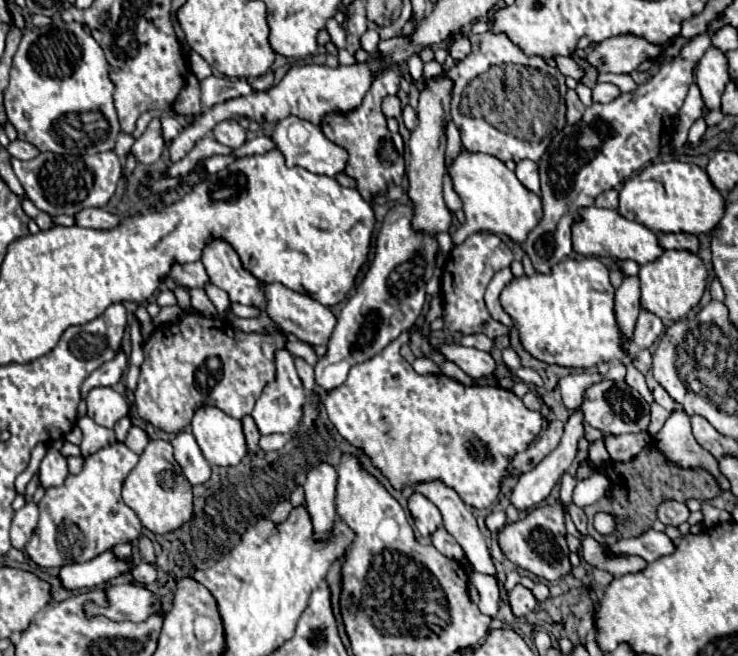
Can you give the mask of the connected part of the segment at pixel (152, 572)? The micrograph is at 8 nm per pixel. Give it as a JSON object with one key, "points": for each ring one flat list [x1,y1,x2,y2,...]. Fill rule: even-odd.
{"points":[[140,562,138,566,132,568,132,576,140,584,150,584,150,582,156,580,156,568,152,564,148,564,148,562]]}

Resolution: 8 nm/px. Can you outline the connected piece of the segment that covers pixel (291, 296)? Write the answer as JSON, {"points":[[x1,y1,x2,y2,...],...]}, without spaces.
{"points":[[264,284,264,296,268,300,266,314,282,330,296,334,302,342,308,342,308,344,328,344,330,342,330,336,336,326,336,316,330,312,330,308,312,300,308,294,298,294,294,290,288,290,282,284]]}

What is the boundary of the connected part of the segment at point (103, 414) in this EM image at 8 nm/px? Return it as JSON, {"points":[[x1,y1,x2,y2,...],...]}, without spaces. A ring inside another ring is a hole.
{"points":[[92,388,88,398,88,416,106,428,114,428,114,424,128,414,128,402,122,394,112,388]]}

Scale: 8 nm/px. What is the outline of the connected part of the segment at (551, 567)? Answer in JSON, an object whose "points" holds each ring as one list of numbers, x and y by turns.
{"points":[[538,506,530,510,522,520,506,524,500,532,500,548,514,566,542,580,558,580,572,574,572,564,568,560,570,548,566,542,566,520,558,506]]}

